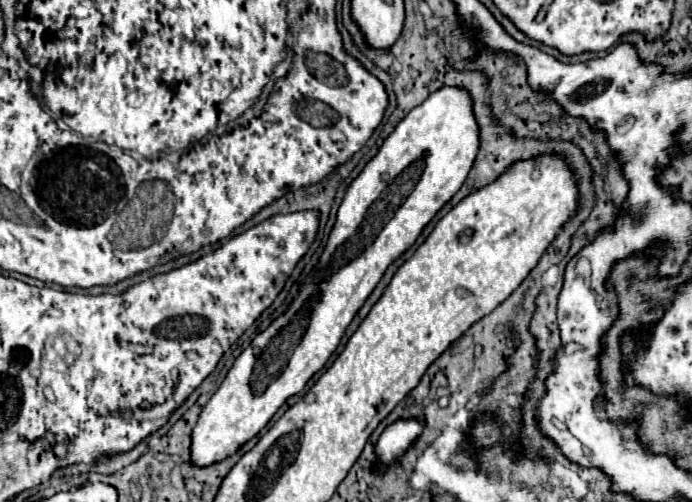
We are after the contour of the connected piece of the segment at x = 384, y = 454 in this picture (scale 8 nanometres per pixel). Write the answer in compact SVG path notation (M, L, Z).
M398 420L390 424L376 444L376 454L380 462L388 464L394 458L402 456L402 452L410 448L410 444L416 440L416 436L420 436L420 432L422 424L418 420Z

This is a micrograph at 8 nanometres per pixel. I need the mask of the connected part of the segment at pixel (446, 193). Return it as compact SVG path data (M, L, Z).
M440 88L406 114L406 118L384 140L376 156L348 186L324 252L314 270L304 278L298 298L292 300L286 312L272 320L270 326L252 340L252 348L246 348L236 358L220 388L200 412L192 432L192 462L196 462L196 466L210 466L226 456L232 456L244 442L254 438L270 422L276 410L290 396L298 394L306 382L328 362L338 348L346 326L372 294L386 268L416 242L424 226L460 190L472 168L476 150L478 124L472 114L472 98L466 90Z

